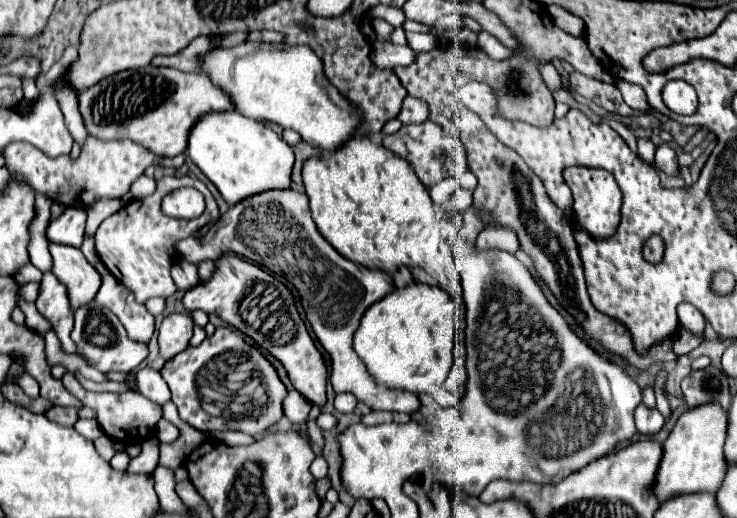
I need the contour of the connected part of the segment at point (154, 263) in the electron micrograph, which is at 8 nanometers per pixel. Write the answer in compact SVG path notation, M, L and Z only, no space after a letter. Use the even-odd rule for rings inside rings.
M163 176L161 180L157 180L155 194L125 204L119 212L115 212L113 216L109 216L107 220L101 222L101 226L97 228L97 236L95 236L95 250L97 250L97 256L101 258L101 262L107 266L107 270L113 272L115 278L123 286L127 286L141 304L145 304L149 298L155 298L155 296L169 298L177 290L177 286L171 278L171 272L169 272L171 264L175 262L175 244L183 238L197 234L211 220L213 220L213 224L219 220L219 208L217 208L213 194L207 190L207 186L199 178ZM179 186L201 188L207 208L199 218L177 220L177 218L169 218L161 212L161 206L159 206L161 198Z

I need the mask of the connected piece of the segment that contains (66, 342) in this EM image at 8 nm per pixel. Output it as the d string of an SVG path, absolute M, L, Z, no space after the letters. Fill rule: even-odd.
M51 272L43 274L41 278L41 288L35 306L53 324L55 334L63 344L63 350L69 354L75 352L75 344L69 338L73 328L73 310L69 308L67 290L63 288L63 284L59 284L59 280Z

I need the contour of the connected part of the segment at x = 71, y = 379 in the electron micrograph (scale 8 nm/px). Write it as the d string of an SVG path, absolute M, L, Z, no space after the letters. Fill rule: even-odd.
M65 372L65 376L61 378L63 386L87 408L95 410L95 418L99 422L99 426L103 428L103 432L109 436L109 438L117 438L117 442L121 444L141 444L145 442L157 422L161 420L163 412L161 412L161 404L155 404L151 400L147 400L145 396L141 396L139 392L133 392L133 390L127 390L127 392L121 392L121 394L113 394L113 392L87 392L71 372Z

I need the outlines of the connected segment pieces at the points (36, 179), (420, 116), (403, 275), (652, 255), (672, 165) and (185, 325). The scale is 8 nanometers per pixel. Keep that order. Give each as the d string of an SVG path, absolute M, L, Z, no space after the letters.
M87 138L81 156L71 160L69 156L49 158L27 142L13 142L3 152L7 168L23 176L37 192L45 192L55 202L65 206L87 206L97 198L121 198L129 192L129 186L155 162L155 154L131 140L95 140Z
M407 96L403 100L403 108L401 108L401 112L399 112L397 118L403 124L421 124L421 122L427 120L427 116L429 116L427 104L423 100L417 100L413 96Z
M400 267L393 275L393 282L396 288L403 288L413 282L412 274L407 267Z
M653 236L645 242L645 248L643 248L643 256L649 260L649 262L659 262L661 256L663 256L663 240L659 236Z
M661 144L657 148L655 154L655 168L667 176L677 176L679 174L679 166L677 166L677 156L675 150L669 148L667 144Z
M169 314L165 316L159 328L159 354L161 358L173 358L183 352L193 338L193 320L187 314Z

